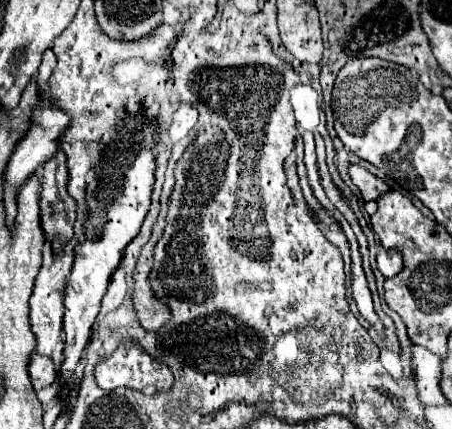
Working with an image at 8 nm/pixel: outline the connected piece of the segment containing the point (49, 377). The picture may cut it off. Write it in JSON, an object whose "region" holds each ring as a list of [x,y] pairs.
{"region":[[[34,353],[30,357],[28,371],[30,371],[30,379],[32,379],[32,385],[34,385],[36,391],[46,387],[46,385],[52,385],[54,379],[56,379],[54,361],[50,357],[44,357],[44,355],[38,355],[38,353]]]}

